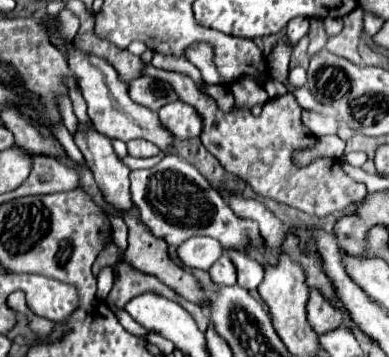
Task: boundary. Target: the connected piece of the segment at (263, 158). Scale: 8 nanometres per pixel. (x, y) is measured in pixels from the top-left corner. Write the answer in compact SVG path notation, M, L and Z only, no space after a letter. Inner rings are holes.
M162 71L160 79L168 81L178 99L192 105L196 113L202 117L202 133L200 133L202 145L220 161L220 165L226 171L238 175L258 195L270 197L274 201L296 207L316 217L326 217L334 211L344 211L346 207L362 201L368 195L366 185L344 175L336 159L314 161L314 165L308 167L296 167L290 161L290 153L294 149L314 145L316 139L310 133L310 129L302 125L300 121L302 109L292 93L266 101L262 113L258 117L252 117L252 113L246 109L234 109L234 113L222 113L216 101L200 93L194 81L184 75Z

